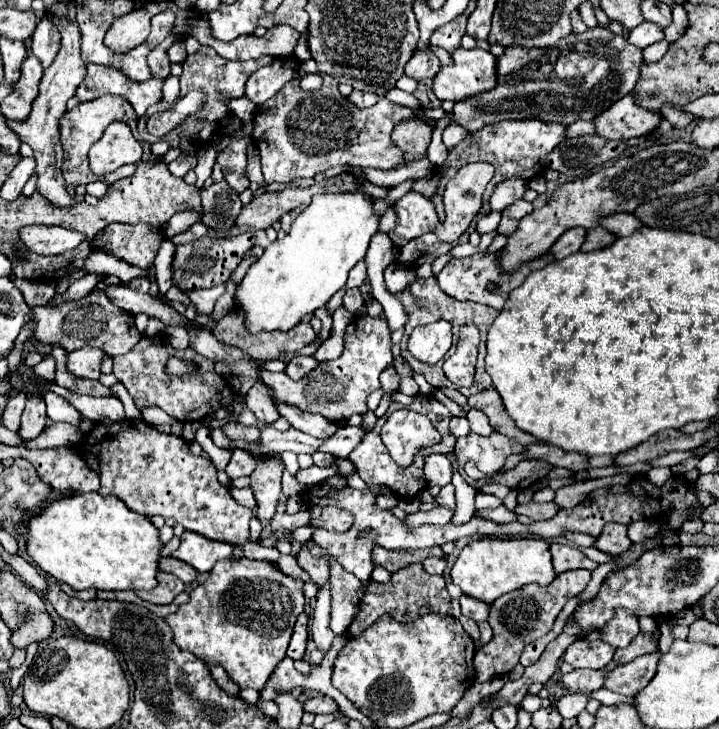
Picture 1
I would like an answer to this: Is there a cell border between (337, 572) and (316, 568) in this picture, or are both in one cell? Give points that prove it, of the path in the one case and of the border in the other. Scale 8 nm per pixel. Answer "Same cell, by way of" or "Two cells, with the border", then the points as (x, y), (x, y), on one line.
Two cells, with the border (304, 546), (309, 551), (309, 554), (312, 554), (315, 558), (323, 558), (323, 560), (327, 561), (328, 581)

